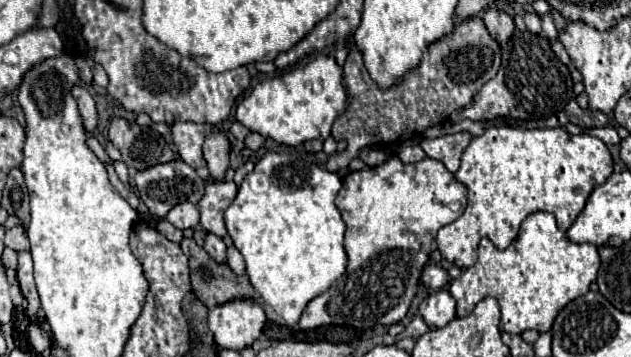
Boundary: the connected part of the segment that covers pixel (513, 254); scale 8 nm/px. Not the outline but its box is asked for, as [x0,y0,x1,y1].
[450,211,600,333]

